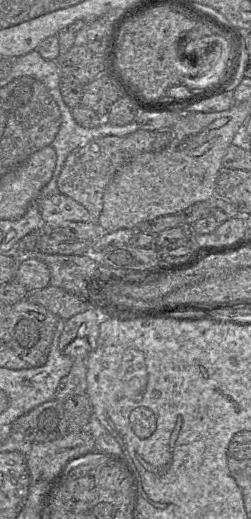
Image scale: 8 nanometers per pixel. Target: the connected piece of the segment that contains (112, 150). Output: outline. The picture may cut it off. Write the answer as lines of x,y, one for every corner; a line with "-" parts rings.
171,127
154,131
138,129
124,136
107,135
93,139
69,153
58,177
58,190
83,205
91,214
92,219
97,221
103,209
104,191
115,173
124,164
142,153
164,150
173,138
174,132

